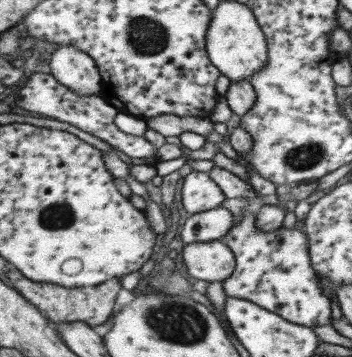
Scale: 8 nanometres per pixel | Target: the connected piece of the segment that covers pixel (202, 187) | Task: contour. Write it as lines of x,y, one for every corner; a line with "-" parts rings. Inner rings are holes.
191,170
191,173
180,179
179,183
183,209
190,214
215,209
221,206
226,198
207,172

